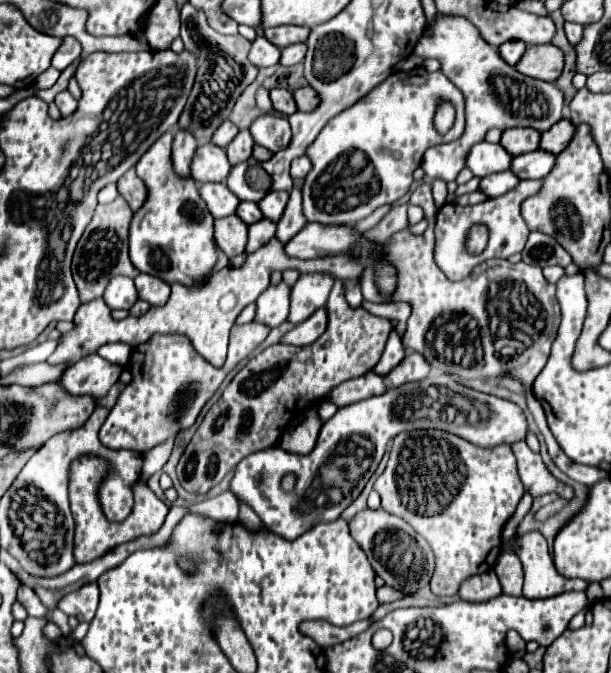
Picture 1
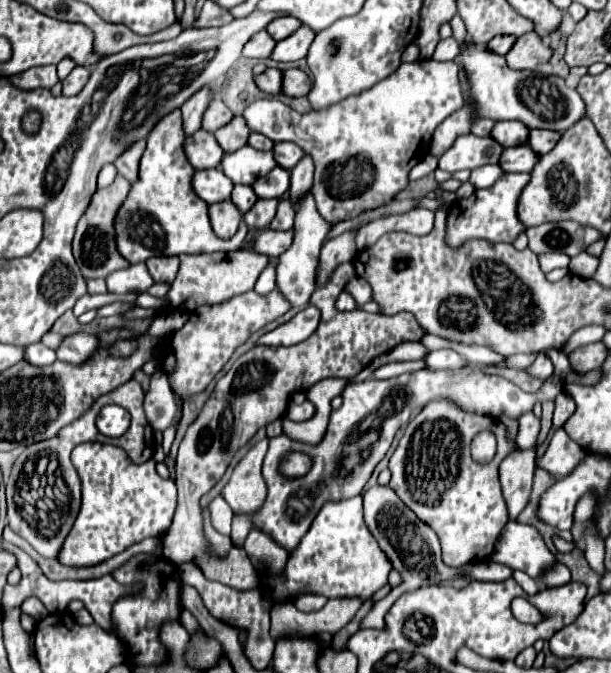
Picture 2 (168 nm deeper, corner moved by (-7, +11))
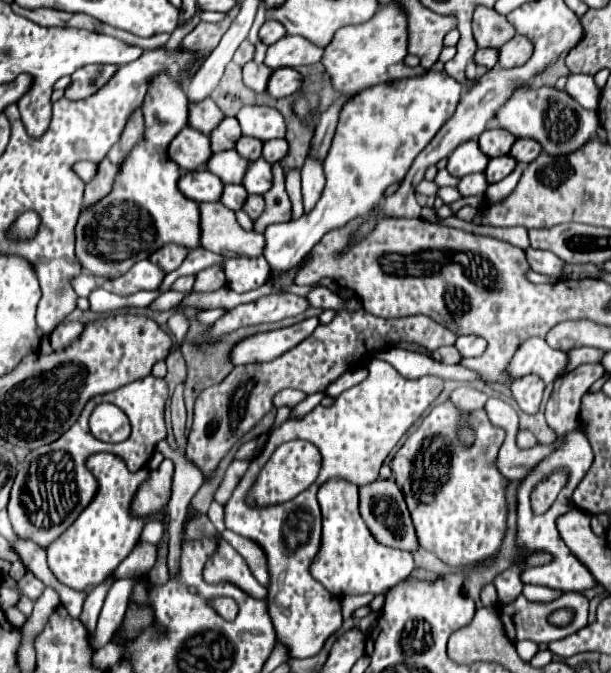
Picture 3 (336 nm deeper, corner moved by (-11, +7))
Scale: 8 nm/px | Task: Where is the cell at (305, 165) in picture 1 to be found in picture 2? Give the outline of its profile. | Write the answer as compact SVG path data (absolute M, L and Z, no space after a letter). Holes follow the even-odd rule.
M281 141L281 143L275 143L273 157L277 165L283 165L283 169L291 169L303 157L303 149L299 149L295 143Z

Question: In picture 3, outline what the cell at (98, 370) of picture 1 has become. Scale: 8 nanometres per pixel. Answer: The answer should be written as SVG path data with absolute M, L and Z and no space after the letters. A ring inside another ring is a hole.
M65 321L61 325L57 325L57 329L51 333L51 347L55 351L63 351L67 349L67 345L71 345L75 339L79 339L83 333L83 325L79 321L71 323L71 321Z

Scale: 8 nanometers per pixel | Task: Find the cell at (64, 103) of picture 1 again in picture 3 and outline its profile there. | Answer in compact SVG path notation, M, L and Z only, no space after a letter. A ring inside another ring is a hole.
M87 65L71 75L71 85L65 89L67 99L85 99L103 87L115 73L115 65Z

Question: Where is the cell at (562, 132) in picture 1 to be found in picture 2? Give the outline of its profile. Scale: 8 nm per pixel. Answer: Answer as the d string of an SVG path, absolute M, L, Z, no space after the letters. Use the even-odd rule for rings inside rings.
M533 129L529 133L529 139L527 139L527 145L537 153L537 155L543 155L547 151L551 151L551 147L555 147L555 141L559 141L561 133L551 133L551 131L539 131L539 129Z

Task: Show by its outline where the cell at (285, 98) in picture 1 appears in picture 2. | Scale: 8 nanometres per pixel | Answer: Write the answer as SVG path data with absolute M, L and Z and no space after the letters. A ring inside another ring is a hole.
M265 69L263 73L255 75L255 85L265 93L281 93L281 71L279 69Z

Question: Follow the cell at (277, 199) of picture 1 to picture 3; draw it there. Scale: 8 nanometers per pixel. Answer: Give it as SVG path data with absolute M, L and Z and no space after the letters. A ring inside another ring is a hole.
M257 159L249 165L247 175L243 179L243 187L251 195L263 195L263 193L267 193L267 189L271 189L271 181L273 181L271 163L267 163L263 159Z

